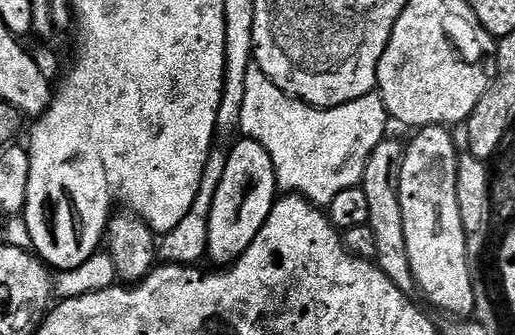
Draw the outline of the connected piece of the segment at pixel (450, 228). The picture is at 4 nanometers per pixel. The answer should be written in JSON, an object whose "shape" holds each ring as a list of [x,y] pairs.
{"shape":[[[445,126],[423,127],[417,132],[414,140],[406,143],[404,153],[404,165],[400,169],[400,213],[404,213],[404,237],[408,240],[408,261],[412,265],[412,273],[418,282],[418,290],[424,296],[427,295],[438,307],[451,311],[451,316],[466,317],[474,309],[474,278],[468,269],[468,257],[466,256],[466,238],[464,237],[464,224],[460,222],[460,201],[456,201],[456,177],[458,176],[458,161],[460,158],[460,147],[454,144],[454,139],[449,135]]]}

